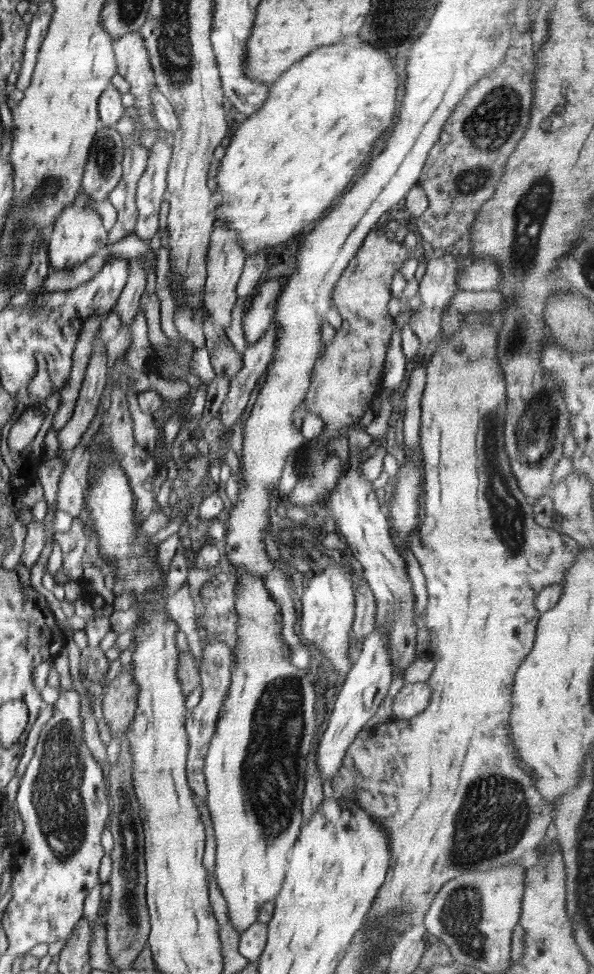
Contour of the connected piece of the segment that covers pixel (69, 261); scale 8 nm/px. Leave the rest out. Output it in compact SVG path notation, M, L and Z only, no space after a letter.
M75 202L70 206L64 206L62 214L54 222L47 238L47 256L53 270L72 270L86 262L98 248L107 246L107 231L105 230L100 214L92 209L78 211Z

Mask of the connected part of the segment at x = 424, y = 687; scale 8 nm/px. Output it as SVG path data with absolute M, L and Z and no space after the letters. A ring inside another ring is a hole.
M426 681L404 684L391 700L392 722L411 719L420 714L428 706L430 696L432 687Z

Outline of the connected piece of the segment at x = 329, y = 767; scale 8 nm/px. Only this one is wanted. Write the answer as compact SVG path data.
M378 626L363 641L355 664L351 666L342 689L336 696L332 714L329 716L328 724L325 725L326 730L319 738L318 749L316 749L316 766L318 766L322 783L325 780L331 782L336 777L348 746L354 742L358 732L365 728L365 724L376 714L380 702L384 700L384 696L390 688L392 672L393 666L390 664L390 656L388 656L388 636L386 636L384 628Z

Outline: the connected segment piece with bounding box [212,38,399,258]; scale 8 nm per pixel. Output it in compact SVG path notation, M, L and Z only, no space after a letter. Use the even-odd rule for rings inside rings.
M346 38L334 46L324 46L304 58L302 62L296 62L286 74L281 74L271 85L266 101L256 113L246 117L235 129L234 137L225 149L225 157L220 161L220 171L212 183L214 191L214 200L216 201L215 220L226 222L228 228L232 228L238 236L238 241L244 248L245 258L252 258L266 248L278 246L288 242L290 238L300 238L303 233L309 230L318 220L325 216L326 210L334 206L336 199L340 199L344 190L348 188L352 176L356 174L358 168L368 160L374 142L382 136L383 132L390 131L392 124L395 122L394 113L398 111L398 73L396 72L395 60L392 62L386 52L372 50L370 44L362 42L362 38Z

